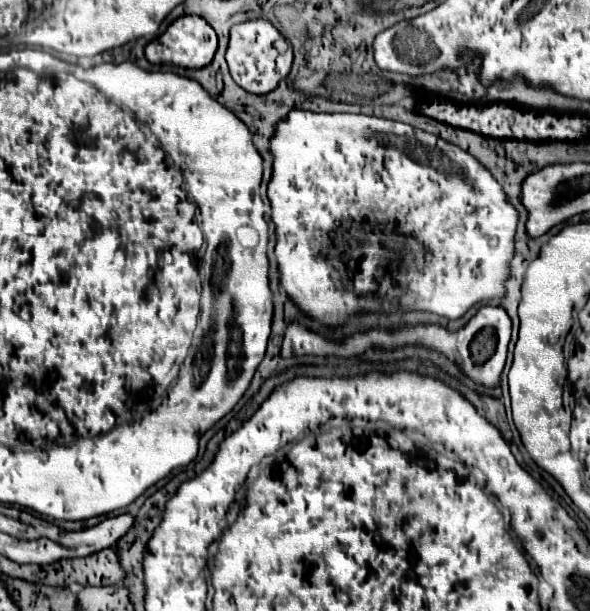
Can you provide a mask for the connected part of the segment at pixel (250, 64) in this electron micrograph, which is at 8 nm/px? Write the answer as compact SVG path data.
M257 19L231 27L231 39L225 57L233 81L243 91L251 95L267 95L277 89L281 79L287 77L293 61L293 51L289 41L269 21Z

